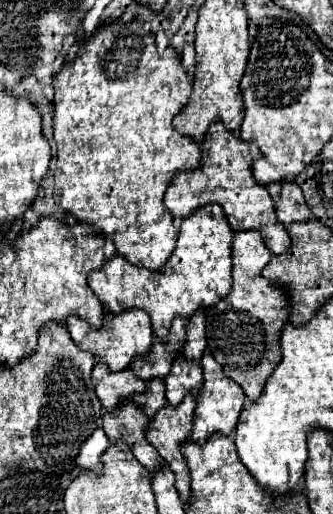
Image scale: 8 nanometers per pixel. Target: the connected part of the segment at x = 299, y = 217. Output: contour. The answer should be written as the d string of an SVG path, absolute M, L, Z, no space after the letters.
M285 181L281 187L281 195L275 203L277 219L285 225L291 225L295 221L313 221L315 215L309 211L303 191L295 181Z

